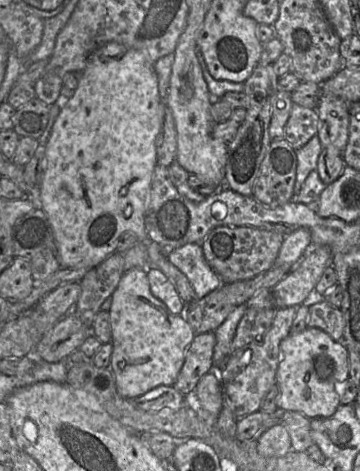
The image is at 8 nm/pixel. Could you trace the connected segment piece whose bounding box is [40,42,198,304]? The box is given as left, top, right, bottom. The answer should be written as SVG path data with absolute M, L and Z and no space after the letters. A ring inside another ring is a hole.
M109 42L95 50L81 72L73 96L60 109L43 147L40 207L51 224L60 266L91 270L116 252L118 241L125 232L132 232L147 248L149 268L160 270L174 285L181 300L189 304L198 300L189 280L169 261L168 254L148 236L145 228L165 104L159 95L154 64L141 51L117 42Z

